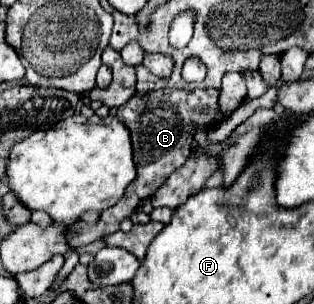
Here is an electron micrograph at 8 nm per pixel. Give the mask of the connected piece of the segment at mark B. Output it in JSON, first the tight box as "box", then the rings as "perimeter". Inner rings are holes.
{"box":[67,89,219,247],"perimeter":[[[161,89],[161,91],[149,91],[145,95],[133,95],[123,107],[117,111],[117,119],[129,129],[131,143],[133,143],[133,161],[137,167],[135,181],[125,189],[125,195],[109,209],[99,213],[99,221],[95,225],[87,223],[73,223],[67,227],[67,245],[69,247],[83,247],[93,243],[95,239],[103,239],[115,231],[119,231],[119,223],[129,217],[139,201],[149,199],[165,179],[185,165],[191,149],[191,129],[193,123],[207,125],[213,121],[213,117],[219,113],[219,91],[217,89]],[[197,107],[203,107],[205,111],[195,111]]]}

